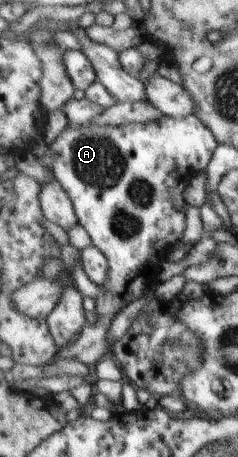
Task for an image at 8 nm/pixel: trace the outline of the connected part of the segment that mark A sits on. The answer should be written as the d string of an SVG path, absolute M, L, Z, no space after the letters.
M195 114L189 116L189 118L166 116L165 118L161 118L161 120L157 120L157 122L149 122L149 124L133 122L121 126L113 126L113 124L99 124L99 122L96 121L92 124L81 126L69 124L53 142L51 145L53 156L55 157L53 171L57 178L63 182L63 188L69 192L69 196L71 196L71 200L73 200L76 206L80 223L89 230L94 240L94 244L101 248L107 255L110 264L110 272L109 280L107 280L107 284L104 285L105 294L101 294L97 300L96 311L99 316L98 322L94 326L85 327L77 342L65 346L65 348L58 353L58 356L55 356L55 360L51 360L51 363L60 359L76 359L79 360L79 362L83 362L83 364L93 366L93 364L98 365L107 356L113 355L115 342L109 340L109 330L111 330L111 326L113 326L113 320L115 320L125 308L129 308L133 302L143 298L143 294L145 294L145 288L147 288L147 252L151 250L151 252L155 252L157 258L159 258L159 256L163 254L161 242L163 242L163 244L175 244L175 242L177 242L175 234L185 232L185 228L187 228L187 200L185 200L185 192L187 192L189 184L193 182L193 172L191 172L191 170L195 170L196 173L205 171L205 168L208 168L209 164L211 164L219 145L220 143L217 134L215 134L215 132L213 132L213 130Z

